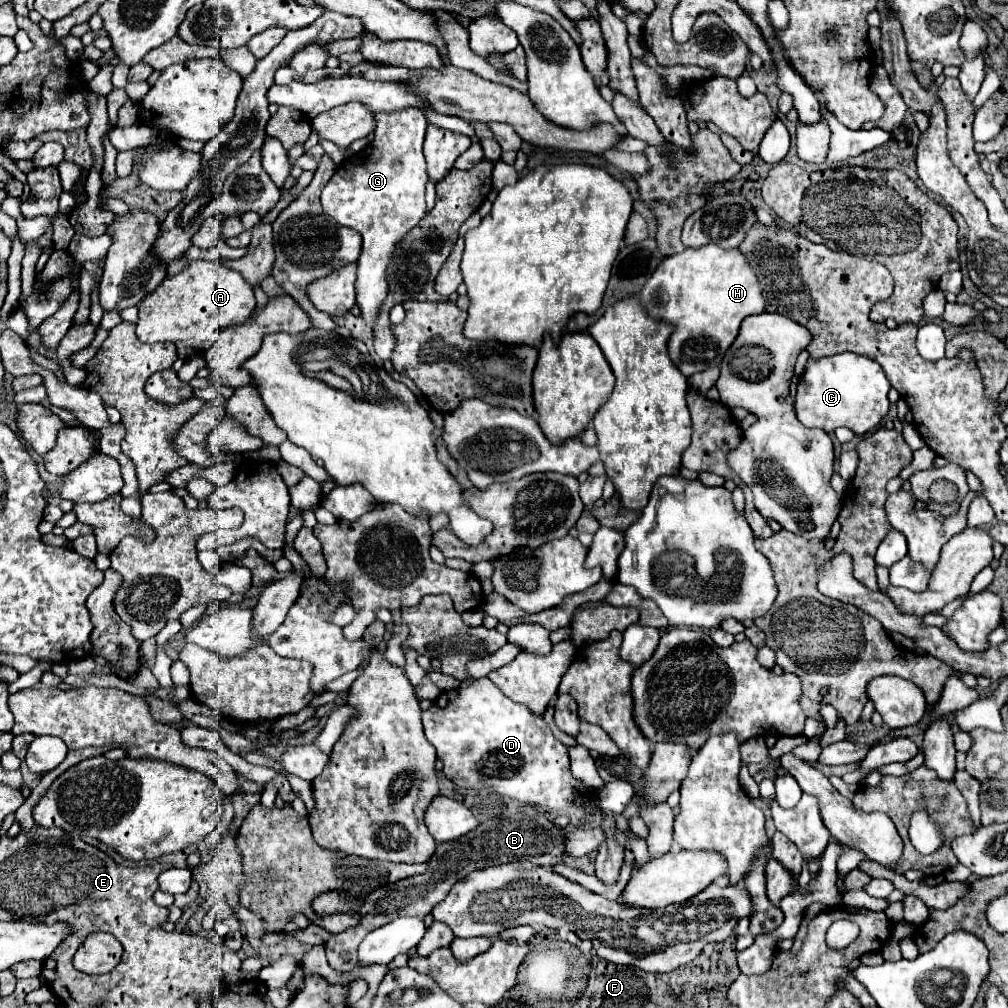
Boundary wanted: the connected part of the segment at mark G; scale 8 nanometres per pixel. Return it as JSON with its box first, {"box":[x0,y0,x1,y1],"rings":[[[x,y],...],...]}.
{"box":[322,107,428,327],"rings":[[[408,107],[404,111],[392,111],[392,113],[376,113],[376,131],[374,141],[362,149],[360,153],[352,155],[350,159],[342,161],[342,165],[336,169],[334,177],[328,181],[328,185],[322,191],[322,207],[328,215],[332,215],[340,225],[356,229],[364,243],[362,253],[358,257],[358,279],[356,279],[356,303],[360,307],[360,317],[368,327],[376,327],[380,317],[380,307],[388,295],[388,281],[386,281],[386,267],[388,259],[392,259],[392,251],[396,251],[396,243],[404,239],[404,235],[426,215],[426,203],[424,203],[424,191],[428,183],[426,175],[426,163],[422,155],[422,143],[426,133],[426,117],[420,109]]]}

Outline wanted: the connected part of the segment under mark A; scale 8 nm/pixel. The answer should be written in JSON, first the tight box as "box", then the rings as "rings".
{"box":[136,261,256,359],"rings":[[[192,261],[182,273],[162,281],[140,305],[140,319],[136,335],[144,343],[172,341],[178,347],[180,359],[192,359],[204,355],[212,343],[216,343],[220,327],[242,323],[252,315],[256,299],[246,279],[224,267],[220,261]]]}

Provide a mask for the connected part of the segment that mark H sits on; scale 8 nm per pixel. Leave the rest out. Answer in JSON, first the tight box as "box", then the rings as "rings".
{"box":[640,243,766,377],"rings":[[[714,243],[696,249],[688,247],[678,255],[662,259],[642,287],[640,299],[644,299],[644,307],[654,319],[676,325],[668,341],[668,353],[686,377],[720,365],[738,335],[740,323],[748,315],[758,315],[766,309],[760,281],[748,259],[744,259],[744,253],[722,249]]]}

